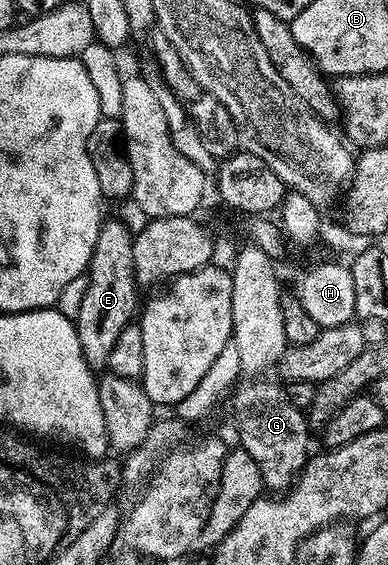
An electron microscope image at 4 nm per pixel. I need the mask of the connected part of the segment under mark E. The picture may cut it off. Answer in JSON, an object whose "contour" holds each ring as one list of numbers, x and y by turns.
{"contour":[[112,217,109,223,108,220,101,222,98,241,88,263,86,297,82,297,82,309,78,309,74,322,78,333,78,345,82,345,82,353,88,366,93,369,107,368,110,349,114,349,118,333,122,333,122,329,126,329,126,325,133,322,138,311,138,284,132,237,133,232,129,231,127,225,120,222,119,218]]}

